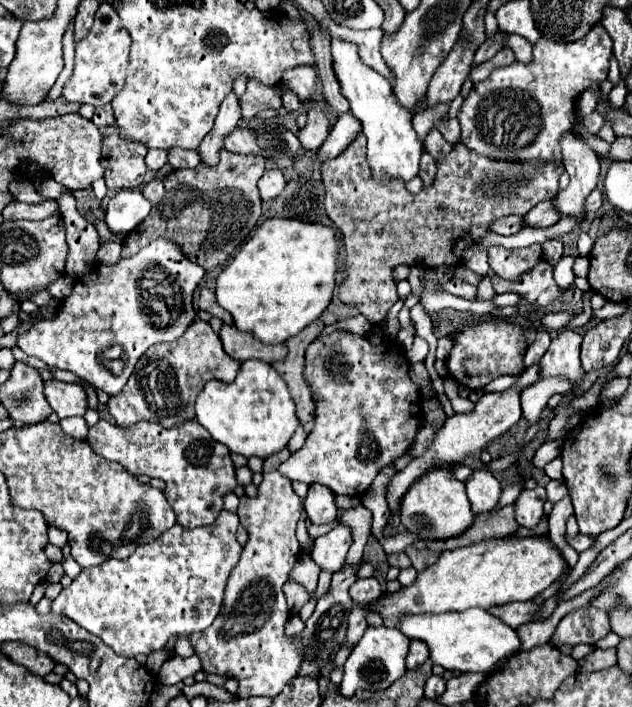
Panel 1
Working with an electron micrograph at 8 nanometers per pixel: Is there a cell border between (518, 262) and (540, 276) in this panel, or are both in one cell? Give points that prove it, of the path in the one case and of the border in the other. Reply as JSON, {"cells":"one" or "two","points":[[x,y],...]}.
{"cells":"two","points":[[496,275],[507,281],[518,281],[524,274],[527,274],[528,272],[530,272],[530,270],[533,270],[538,265],[538,262],[542,259]]}

